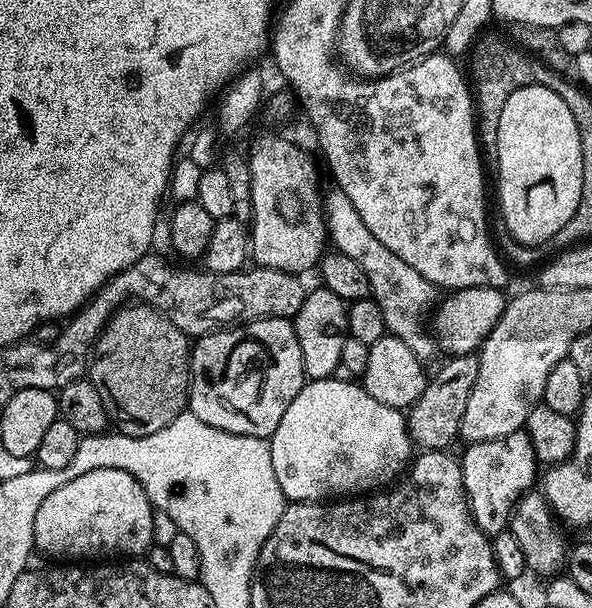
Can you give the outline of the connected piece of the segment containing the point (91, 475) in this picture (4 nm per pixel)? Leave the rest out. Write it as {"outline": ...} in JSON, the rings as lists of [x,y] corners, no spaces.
{"outline":[[[91,470],[42,500],[34,520],[35,549],[49,554],[52,560],[96,560],[99,554],[144,556],[154,545],[154,518],[146,488],[130,472]]]}

